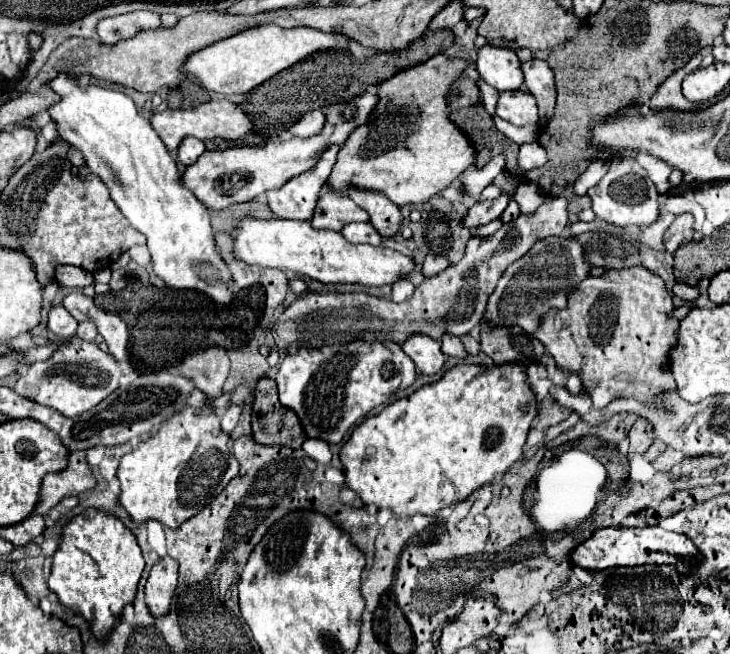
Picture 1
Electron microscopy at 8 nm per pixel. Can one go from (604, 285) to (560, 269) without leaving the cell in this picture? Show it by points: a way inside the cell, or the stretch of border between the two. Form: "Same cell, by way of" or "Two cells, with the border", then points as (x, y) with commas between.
Two cells, with the border (533, 334), (537, 330), (541, 318), (549, 310), (563, 310), (563, 308), (566, 308), (569, 294), (589, 276)

